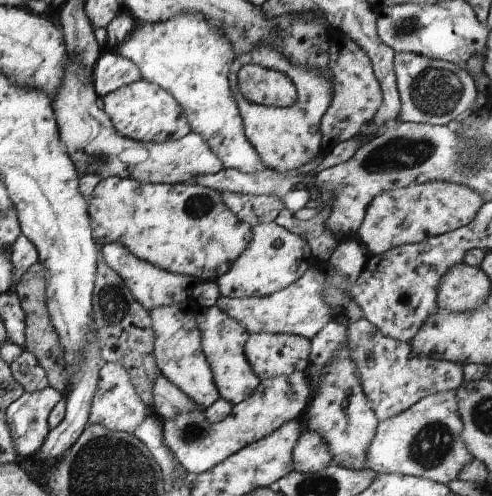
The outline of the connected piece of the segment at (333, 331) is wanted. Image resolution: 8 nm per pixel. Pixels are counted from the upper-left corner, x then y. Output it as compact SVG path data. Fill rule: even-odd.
M327 322L327 325L319 333L310 339L310 361L315 367L323 367L329 363L333 354L346 340L348 327L341 322Z

